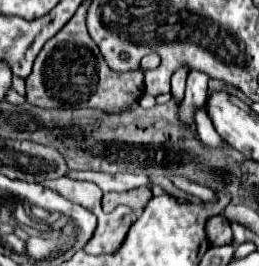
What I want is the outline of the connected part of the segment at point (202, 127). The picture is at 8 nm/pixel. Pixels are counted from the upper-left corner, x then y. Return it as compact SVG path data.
M203 109L197 111L197 133L199 133L199 137L201 137L201 141L203 141L205 145L209 145L209 147L213 147L213 149L221 149L223 141L221 141L221 137L217 135L217 131L213 129L213 123L209 121L209 115L207 115Z

